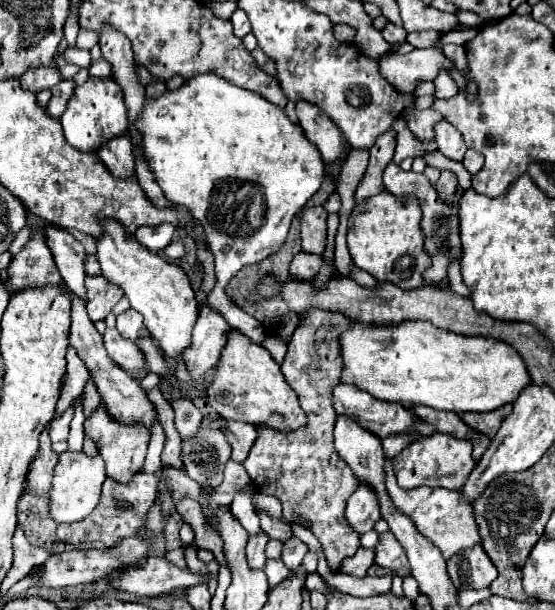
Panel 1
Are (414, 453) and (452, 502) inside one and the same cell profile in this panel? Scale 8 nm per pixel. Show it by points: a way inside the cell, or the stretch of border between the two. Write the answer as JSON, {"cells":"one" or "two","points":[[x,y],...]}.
{"cells":"two","points":[[393,460],[393,468],[398,485],[404,489],[426,486],[460,491]]}

